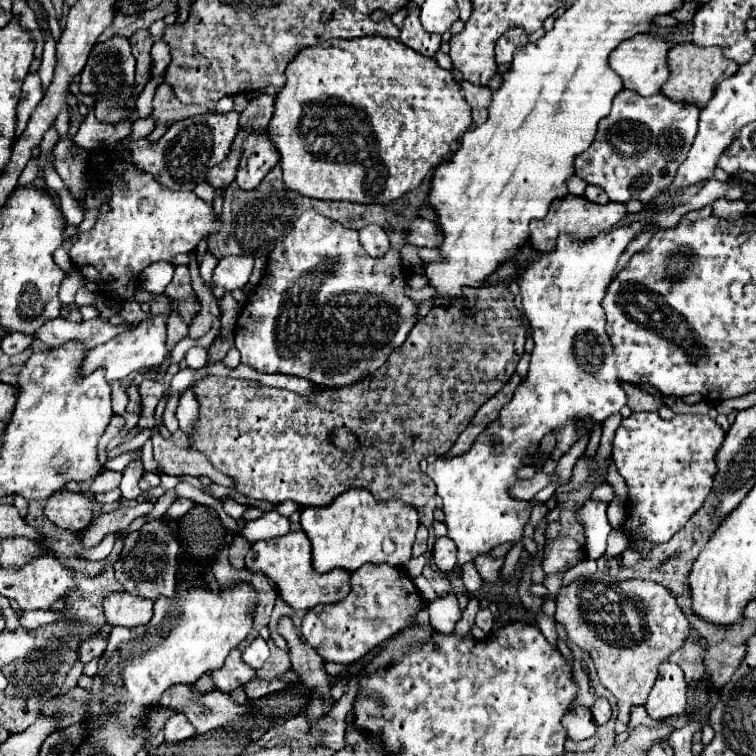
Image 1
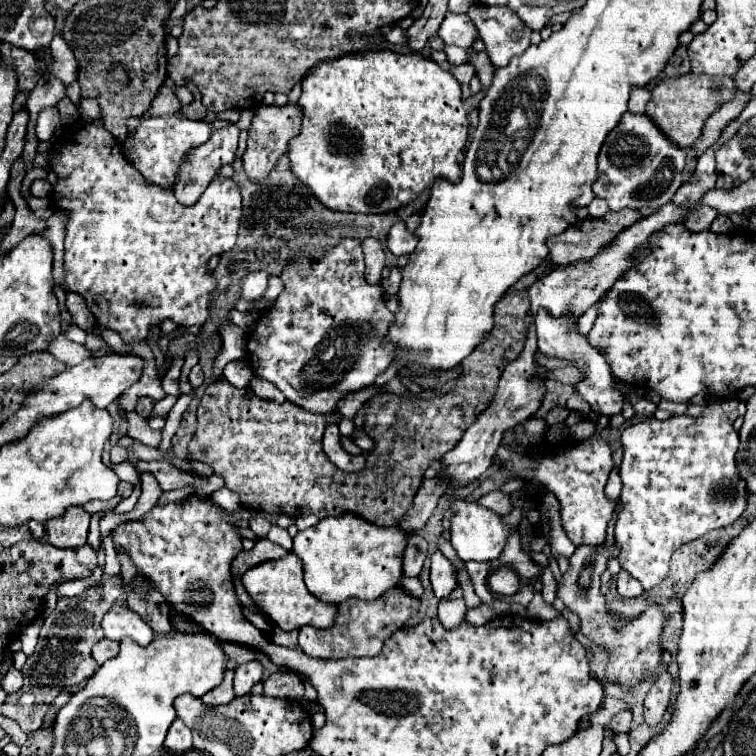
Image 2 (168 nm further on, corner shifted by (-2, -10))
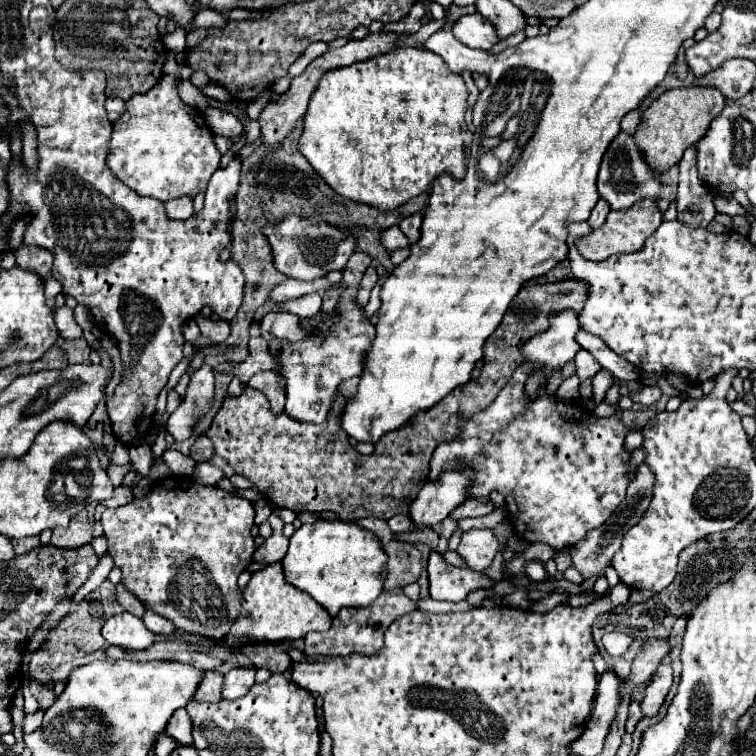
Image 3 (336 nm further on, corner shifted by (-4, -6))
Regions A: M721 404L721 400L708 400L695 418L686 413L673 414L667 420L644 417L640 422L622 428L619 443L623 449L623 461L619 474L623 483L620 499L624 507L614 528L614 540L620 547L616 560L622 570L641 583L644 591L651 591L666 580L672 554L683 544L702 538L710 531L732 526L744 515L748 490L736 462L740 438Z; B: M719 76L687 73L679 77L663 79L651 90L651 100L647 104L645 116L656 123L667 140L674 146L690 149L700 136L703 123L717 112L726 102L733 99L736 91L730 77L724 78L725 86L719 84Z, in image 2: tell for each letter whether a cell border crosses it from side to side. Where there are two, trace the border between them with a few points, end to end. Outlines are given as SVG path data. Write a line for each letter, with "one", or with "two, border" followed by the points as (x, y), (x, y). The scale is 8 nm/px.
A: one
B: one

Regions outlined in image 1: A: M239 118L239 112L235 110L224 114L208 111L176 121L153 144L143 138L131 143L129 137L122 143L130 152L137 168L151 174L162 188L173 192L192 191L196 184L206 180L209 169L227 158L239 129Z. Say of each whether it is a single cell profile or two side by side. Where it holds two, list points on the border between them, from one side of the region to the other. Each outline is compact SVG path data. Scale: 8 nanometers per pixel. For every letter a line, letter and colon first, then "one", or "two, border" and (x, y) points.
A: one

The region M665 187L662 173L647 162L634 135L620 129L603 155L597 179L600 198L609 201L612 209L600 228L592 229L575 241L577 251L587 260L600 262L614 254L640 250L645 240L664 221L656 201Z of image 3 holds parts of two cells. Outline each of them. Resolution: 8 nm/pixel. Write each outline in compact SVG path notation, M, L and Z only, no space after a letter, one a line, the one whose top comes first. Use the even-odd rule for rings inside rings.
M620 129L616 138L610 142L603 155L597 179L597 188L600 198L609 201L612 210L625 210L633 204L642 200L658 200L659 192L666 185L662 177L649 162L645 159L645 154L641 151L634 135L628 134Z
M642 200L625 210L610 210L605 223L600 228L592 229L592 232L575 241L577 251L583 258L600 262L614 254L630 253L640 250L645 240L657 230L664 221L662 213L657 208L656 200Z

